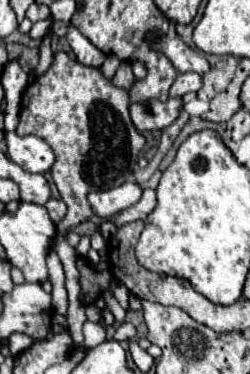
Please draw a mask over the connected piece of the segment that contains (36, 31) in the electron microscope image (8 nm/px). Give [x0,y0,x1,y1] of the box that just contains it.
[29,17,53,39]

